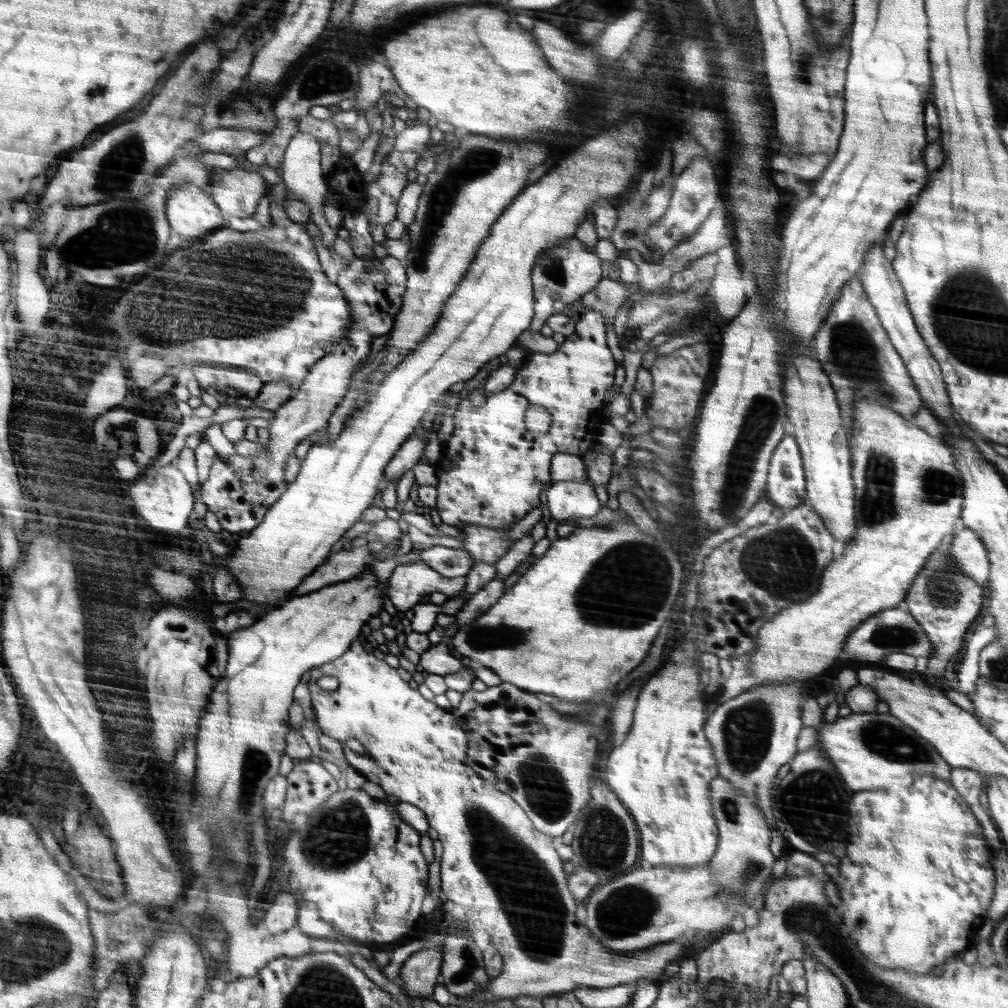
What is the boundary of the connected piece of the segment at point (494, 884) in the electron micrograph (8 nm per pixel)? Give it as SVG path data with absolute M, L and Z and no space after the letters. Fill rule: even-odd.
M360 641L351 644L349 650L334 660L333 662L323 664L313 668L311 677L308 682L308 688L310 690L310 698L312 708L315 714L315 720L320 727L320 730L338 740L342 745L342 750L345 754L345 758L349 762L349 766L354 767L360 771L361 774L370 782L379 784L380 788L384 790L385 794L389 796L390 800L409 802L420 809L426 816L430 828L432 828L438 834L438 840L442 842L443 854L440 864L441 872L441 890L444 900L452 900L454 904L463 908L464 914L468 922L477 921L482 922L484 926L484 932L490 936L490 944L492 947L496 947L502 955L503 967L502 972L492 981L487 984L485 990L475 992L469 995L457 995L453 996L455 1001L456 997L460 1000L468 1000L468 1002L476 1002L476 1004L486 1004L487 1002L498 1002L498 1000L504 1000L504 997L513 998L516 996L528 996L539 997L542 999L546 996L560 995L564 992L572 993L577 988L608 988L616 986L618 984L636 983L642 979L654 979L661 981L664 978L660 976L664 972L665 966L668 966L673 960L678 960L682 956L682 940L691 940L690 936L684 936L682 939L676 939L669 943L656 944L646 950L623 952L617 954L617 952L611 952L606 947L600 945L600 941L592 936L587 926L584 926L578 918L576 918L576 904L574 904L574 895L569 888L569 884L566 884L566 872L562 868L562 862L560 862L561 856L558 856L558 848L552 846L552 840L550 836L546 836L545 833L537 832L536 826L533 825L532 820L525 813L525 810L517 804L510 796L506 796L504 792L496 792L492 786L484 786L486 782L465 763L466 760L466 732L460 728L460 725L454 720L454 717L449 712L446 712L444 708L438 708L434 702L430 702L426 698L422 698L418 694L418 690L412 690L408 686L408 682L404 682L398 672L394 668L390 668L386 662L382 662L380 658L374 658L372 654L368 654L368 651L364 652L364 648L360 646ZM322 676L335 676L338 678L338 687L334 691L325 691L321 689L316 683Z

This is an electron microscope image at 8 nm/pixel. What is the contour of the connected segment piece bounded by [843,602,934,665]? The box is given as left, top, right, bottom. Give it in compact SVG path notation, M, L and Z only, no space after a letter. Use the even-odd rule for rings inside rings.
M903 602L896 607L890 607L884 611L877 612L872 616L868 616L851 632L843 652L850 652L852 656L858 660L862 660L865 664L878 665L878 661L884 660L886 655L890 653L909 654L916 658L932 658L934 644L931 643L929 636L921 627L921 624L910 614L907 604Z

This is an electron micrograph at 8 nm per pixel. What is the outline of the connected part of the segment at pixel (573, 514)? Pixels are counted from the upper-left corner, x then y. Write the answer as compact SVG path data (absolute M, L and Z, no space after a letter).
M566 480L553 483L553 486L547 491L546 498L546 502L548 502L547 509L551 514L551 518L554 518L554 522L557 522L558 525L570 523L577 528L571 521L573 518L590 518L602 508L598 497L596 497L594 486L587 482L579 483L578 481Z

